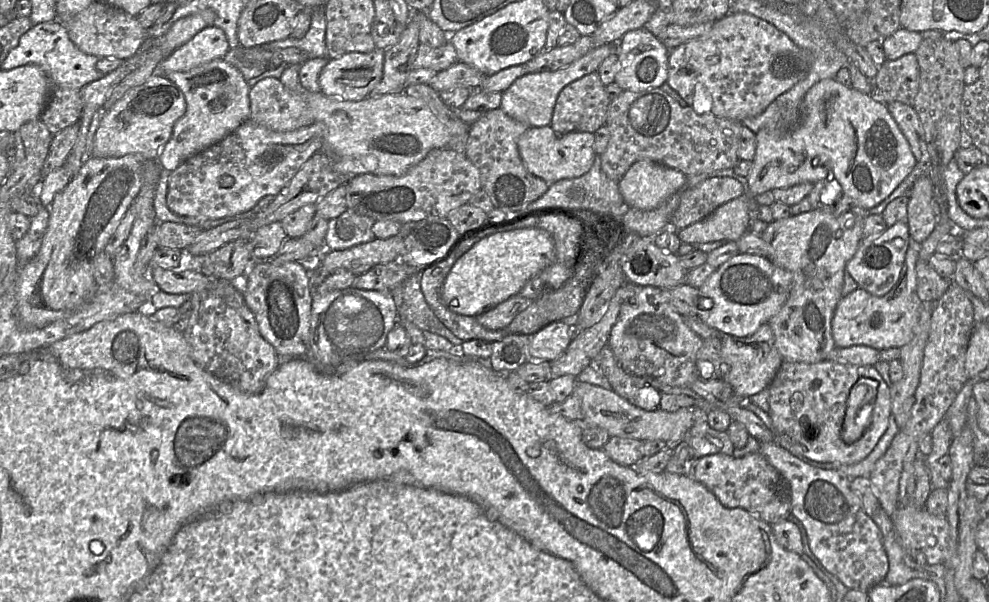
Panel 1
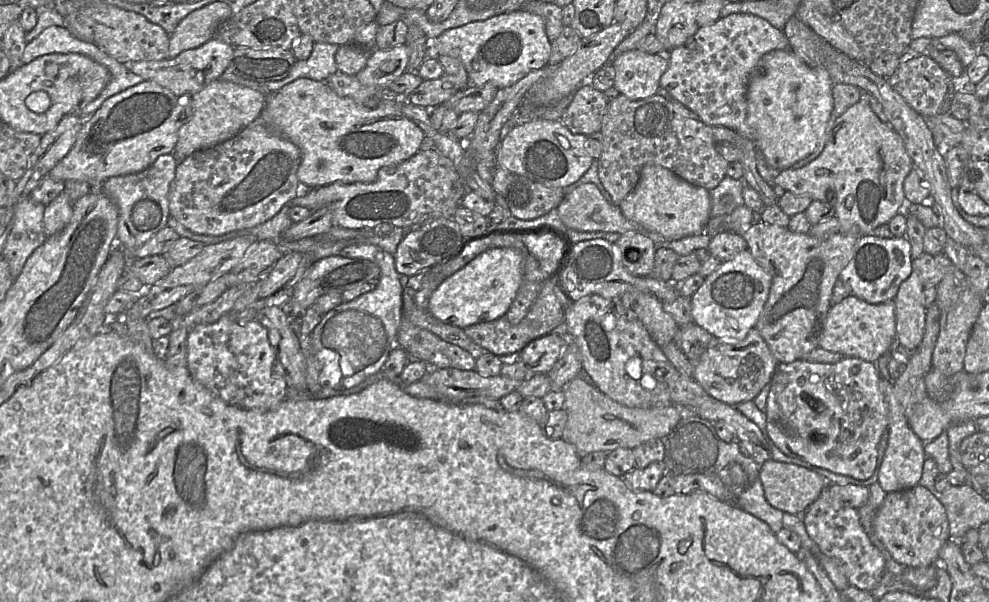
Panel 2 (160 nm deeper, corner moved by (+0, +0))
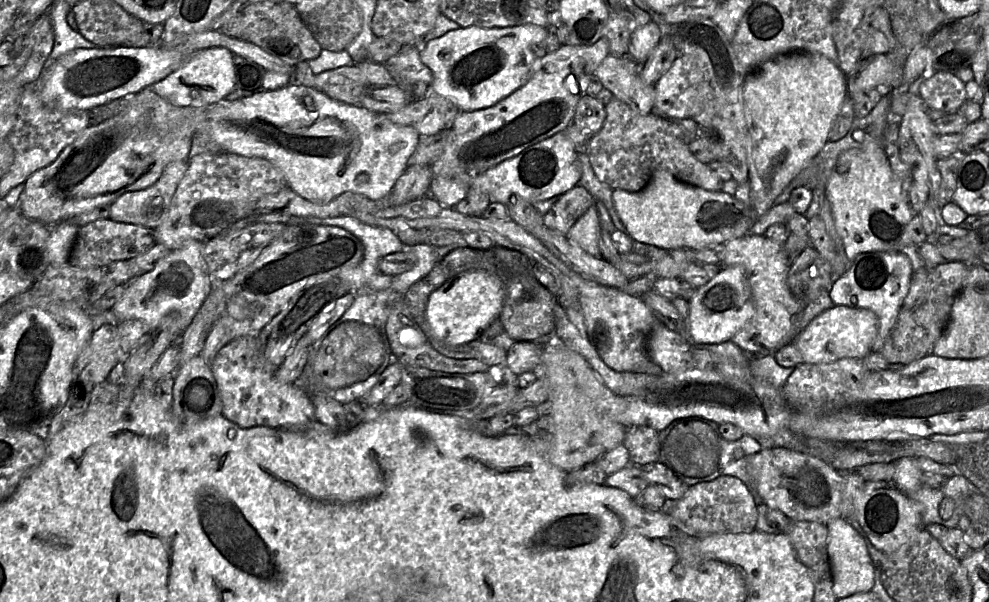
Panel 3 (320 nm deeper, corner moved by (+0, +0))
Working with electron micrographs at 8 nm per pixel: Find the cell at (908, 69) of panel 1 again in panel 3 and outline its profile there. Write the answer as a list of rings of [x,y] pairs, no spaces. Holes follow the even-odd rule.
[[[936,72],[921,81],[918,95],[928,107],[947,114],[957,113],[968,99],[964,82],[948,72]]]

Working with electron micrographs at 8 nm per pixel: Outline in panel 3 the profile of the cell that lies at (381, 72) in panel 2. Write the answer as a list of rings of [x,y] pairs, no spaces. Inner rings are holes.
[[[525,24],[504,28],[471,26],[449,31],[441,37],[431,39],[420,49],[421,61],[433,73],[430,94],[445,97],[464,112],[493,106],[528,82],[535,63],[547,54],[544,48],[547,36],[548,28],[536,24]]]

